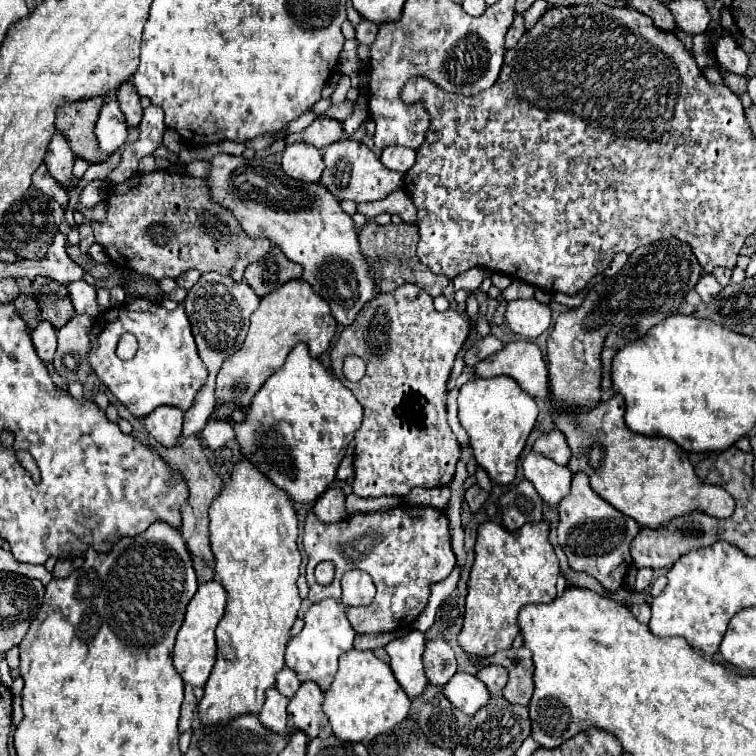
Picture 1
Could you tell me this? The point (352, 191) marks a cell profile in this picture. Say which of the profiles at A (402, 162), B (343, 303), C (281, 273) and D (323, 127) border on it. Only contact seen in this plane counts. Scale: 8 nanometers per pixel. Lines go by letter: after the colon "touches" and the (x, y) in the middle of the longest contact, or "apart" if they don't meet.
A: touches (388, 167)
B: touches (329, 191)
C: apart
D: touches (332, 143)

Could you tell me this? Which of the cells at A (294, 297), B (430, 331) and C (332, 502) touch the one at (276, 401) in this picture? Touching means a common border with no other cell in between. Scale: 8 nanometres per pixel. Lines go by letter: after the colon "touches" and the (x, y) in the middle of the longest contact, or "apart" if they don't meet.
A: touches (280, 367)
B: touches (354, 397)
C: touches (321, 493)

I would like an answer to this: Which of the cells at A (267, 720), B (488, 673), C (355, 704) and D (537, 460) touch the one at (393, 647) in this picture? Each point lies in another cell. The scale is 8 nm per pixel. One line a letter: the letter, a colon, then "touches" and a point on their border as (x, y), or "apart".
A: apart
B: apart
C: touches (398, 681)
D: apart

